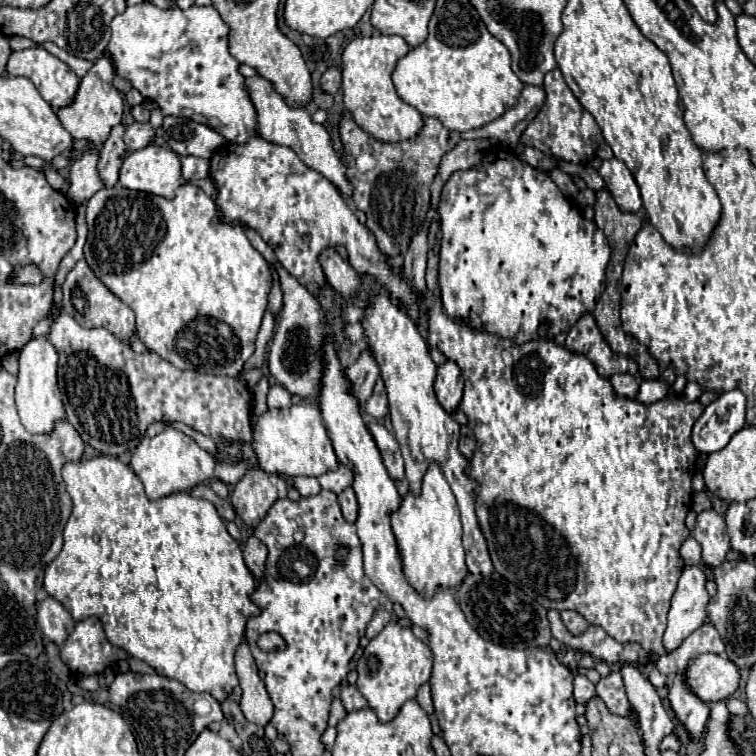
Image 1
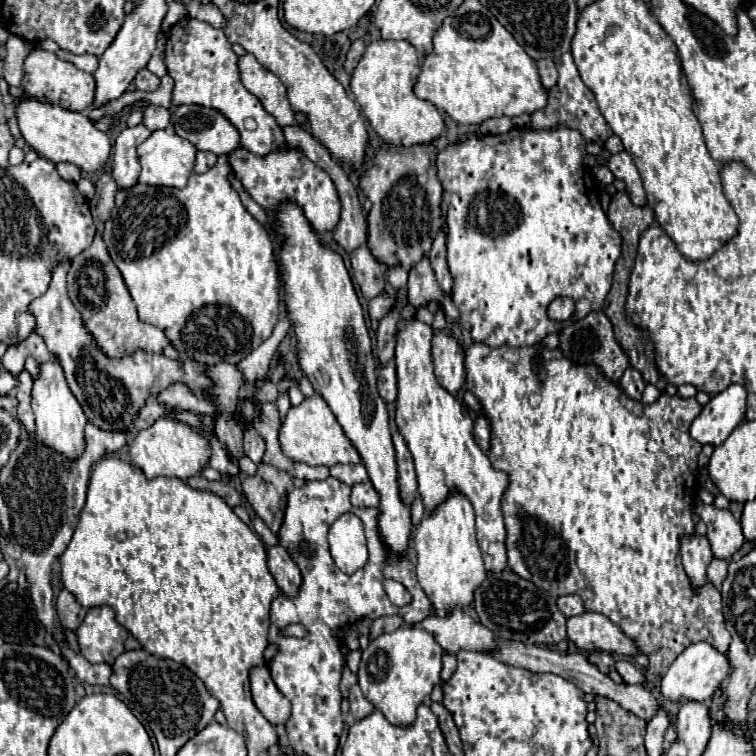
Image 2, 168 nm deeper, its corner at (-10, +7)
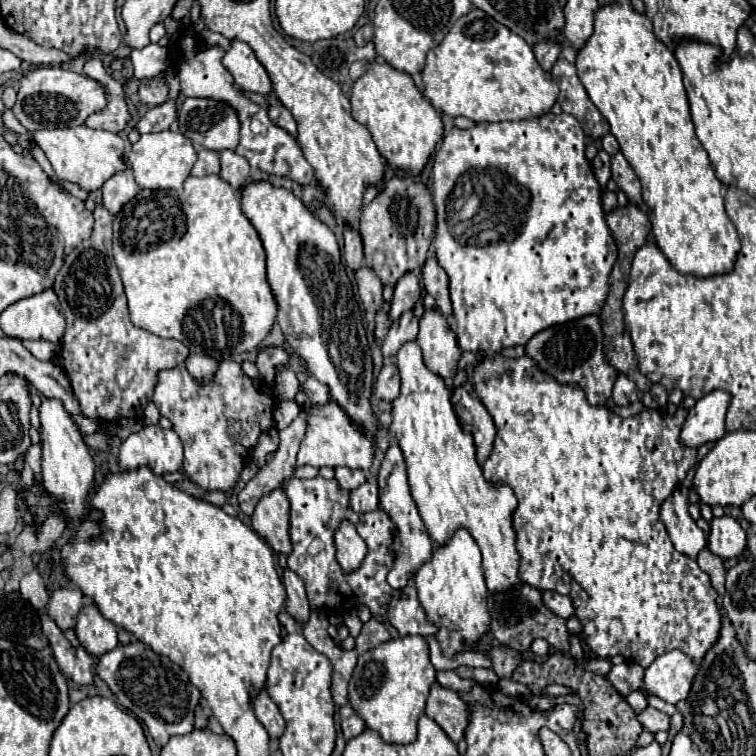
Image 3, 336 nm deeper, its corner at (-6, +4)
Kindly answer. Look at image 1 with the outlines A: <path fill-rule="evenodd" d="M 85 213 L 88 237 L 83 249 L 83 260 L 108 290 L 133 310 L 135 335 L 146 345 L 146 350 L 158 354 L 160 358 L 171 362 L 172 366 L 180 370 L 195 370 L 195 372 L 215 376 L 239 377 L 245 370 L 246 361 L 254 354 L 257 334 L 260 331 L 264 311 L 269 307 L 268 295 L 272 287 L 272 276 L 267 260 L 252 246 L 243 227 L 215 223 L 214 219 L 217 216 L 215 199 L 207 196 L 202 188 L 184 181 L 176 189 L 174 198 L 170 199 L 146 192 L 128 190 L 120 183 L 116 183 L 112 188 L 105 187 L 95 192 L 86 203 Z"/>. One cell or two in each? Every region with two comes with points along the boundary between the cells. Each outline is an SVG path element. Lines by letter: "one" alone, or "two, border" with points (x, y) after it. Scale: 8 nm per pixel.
A: one

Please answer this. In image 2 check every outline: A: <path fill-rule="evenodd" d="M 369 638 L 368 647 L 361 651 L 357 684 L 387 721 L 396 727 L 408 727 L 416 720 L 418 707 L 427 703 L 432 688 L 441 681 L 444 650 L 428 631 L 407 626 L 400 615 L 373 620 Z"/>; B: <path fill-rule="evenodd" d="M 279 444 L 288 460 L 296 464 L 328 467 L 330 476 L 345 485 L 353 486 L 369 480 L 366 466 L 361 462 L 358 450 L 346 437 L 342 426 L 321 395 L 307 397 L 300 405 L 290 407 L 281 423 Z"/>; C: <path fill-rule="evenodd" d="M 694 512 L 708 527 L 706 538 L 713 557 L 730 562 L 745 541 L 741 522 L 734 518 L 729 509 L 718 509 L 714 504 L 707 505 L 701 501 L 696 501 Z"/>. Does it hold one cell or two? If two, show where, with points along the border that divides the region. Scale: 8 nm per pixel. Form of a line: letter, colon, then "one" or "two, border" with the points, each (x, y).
A: two, border (404, 624), (391, 632), (380, 634), (370, 640)
B: two, border (361, 462), (336, 463), (329, 468)
C: one

